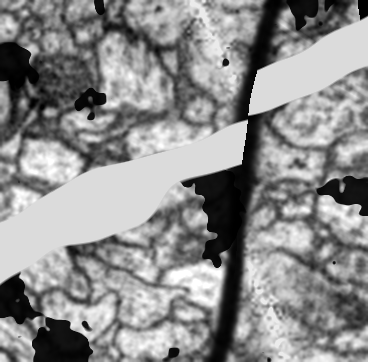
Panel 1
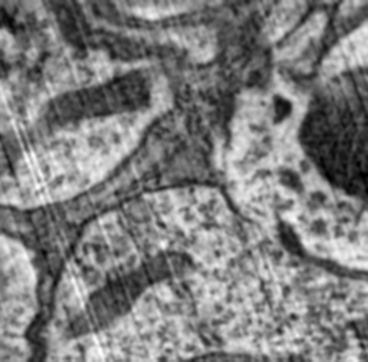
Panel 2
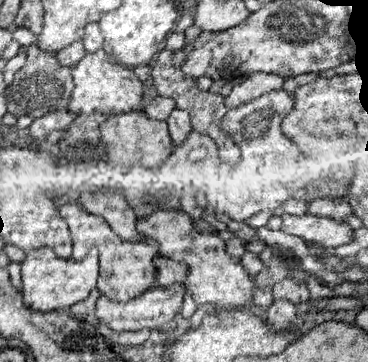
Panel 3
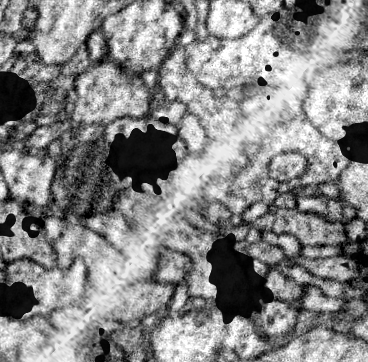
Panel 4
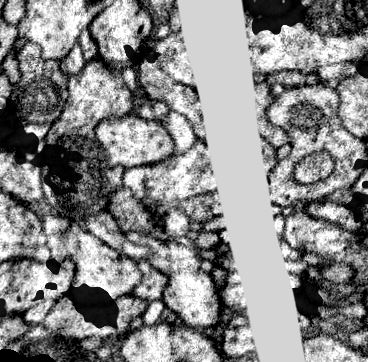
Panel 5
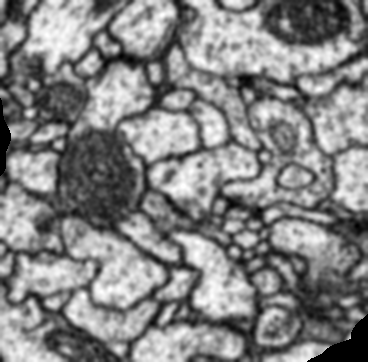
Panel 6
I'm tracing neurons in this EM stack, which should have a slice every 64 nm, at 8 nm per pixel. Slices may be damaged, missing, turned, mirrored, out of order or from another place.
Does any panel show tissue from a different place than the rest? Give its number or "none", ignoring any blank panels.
2

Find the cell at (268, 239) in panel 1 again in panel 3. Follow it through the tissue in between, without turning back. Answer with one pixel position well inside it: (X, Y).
(327, 233)

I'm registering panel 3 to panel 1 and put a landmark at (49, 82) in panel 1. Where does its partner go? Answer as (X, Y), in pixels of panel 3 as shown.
(27, 94)

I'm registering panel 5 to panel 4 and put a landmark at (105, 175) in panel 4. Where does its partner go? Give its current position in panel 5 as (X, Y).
(91, 171)

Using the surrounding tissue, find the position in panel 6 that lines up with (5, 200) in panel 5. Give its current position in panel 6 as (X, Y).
(20, 194)

